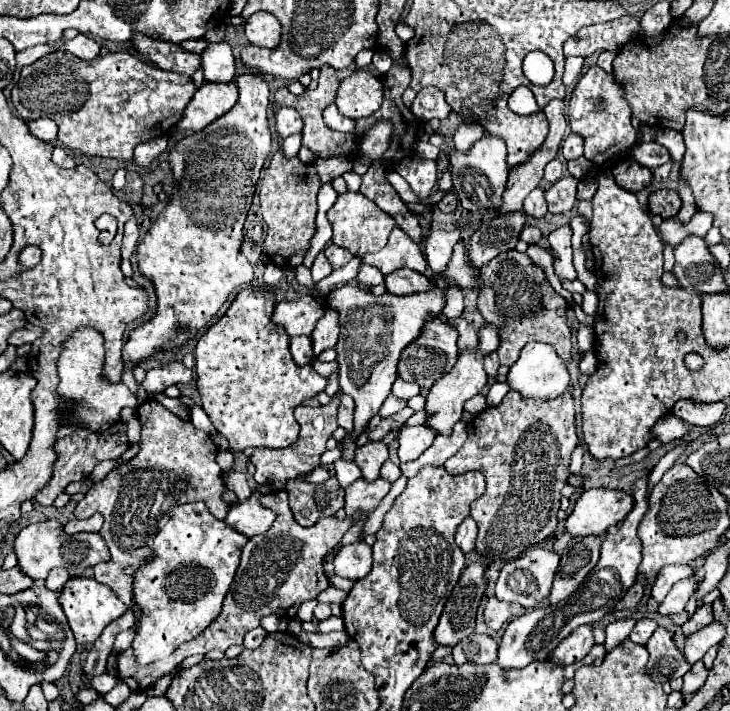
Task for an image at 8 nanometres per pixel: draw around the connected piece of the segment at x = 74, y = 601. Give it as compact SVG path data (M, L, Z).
M72 577L66 583L60 595L60 605L68 617L70 629L78 645L92 645L108 623L116 621L126 613L126 605L118 599L118 595L110 587L98 583L96 579L86 579L86 577Z

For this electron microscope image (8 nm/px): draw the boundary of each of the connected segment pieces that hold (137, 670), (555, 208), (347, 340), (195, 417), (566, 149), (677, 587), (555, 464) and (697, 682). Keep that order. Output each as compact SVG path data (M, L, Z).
M272 491L260 499L262 507L268 507L276 513L276 521L272 527L258 535L250 537L248 543L242 549L242 561L236 571L234 583L230 585L230 591L226 593L226 599L222 603L220 615L190 643L184 643L180 649L176 649L170 657L164 661L154 661L150 665L140 665L134 657L132 649L126 649L118 655L118 679L124 681L132 691L144 691L148 689L156 679L168 675L182 659L190 655L204 655L212 649L226 651L232 645L242 645L242 637L260 625L260 617L264 615L280 615L286 619L294 619L300 603L308 599L316 599L318 593L322 593L330 583L324 575L324 557L330 549L342 539L346 533L346 527L350 527L350 519L338 521L336 517L322 517L312 527L302 527L294 519L290 505L288 505L288 493Z
M562 177L548 191L546 202L550 213L568 213L576 203L576 179Z
M464 243L454 245L454 253L450 259L450 267L446 269L446 275L436 279L438 289L430 293L418 293L408 297L394 297L392 293L384 293L380 297L372 295L370 291L362 291L358 285L344 285L342 289L336 289L328 295L328 307L336 309L340 315L340 337L336 343L336 361L340 365L340 391L350 395L356 403L354 409L354 429L342 439L342 457L346 461L354 459L356 441L360 433L366 429L368 421L380 411L384 399L390 395L390 387L396 379L396 363L400 359L402 347L406 343L414 341L420 335L420 329L426 319L438 317L442 311L442 287L446 287L446 279L454 279L456 287L470 287L478 285L478 269L468 265L466 259L466 247Z
M200 405L192 407L192 425L194 425L196 429L200 429L200 431L208 433L210 437L216 437L216 435L218 435L218 431L214 429L214 425L210 423L208 415L202 411L202 407L200 407Z
M576 133L566 135L560 149L562 149L562 155L564 155L566 159L578 159L578 157L582 157L582 155L584 155L584 149L582 149L582 137L576 135Z
M692 575L690 579L682 579L678 583L674 583L674 587L670 589L670 593L666 595L666 599L660 603L658 613L660 615L670 615L670 613L682 613L684 605L688 603L688 599L692 597L692 593L698 587L698 575Z
M508 391L500 405L486 407L468 423L468 439L462 451L458 451L458 455L452 455L444 463L444 469L448 473L464 473L476 469L486 477L486 493L470 505L470 515L478 525L476 553L480 553L488 561L510 561L554 533L558 523L556 513L560 509L560 491L568 483L570 455L576 445L576 411L570 393L560 395L554 401L542 401L522 399L516 391Z
M698 661L698 663L694 663L692 665L692 669L682 677L684 679L684 687L682 687L682 695L690 695L690 693L694 693L704 681L706 681L706 667L702 665L702 661Z

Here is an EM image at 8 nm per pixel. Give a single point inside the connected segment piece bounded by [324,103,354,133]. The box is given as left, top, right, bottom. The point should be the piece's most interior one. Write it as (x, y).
(332, 118)

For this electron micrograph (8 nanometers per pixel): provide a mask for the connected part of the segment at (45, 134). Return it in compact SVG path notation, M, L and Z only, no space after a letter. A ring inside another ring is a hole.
M46 117L36 119L36 121L30 121L28 127L30 127L30 133L32 133L34 137L42 139L42 141L52 141L52 139L56 137L56 129L58 129L58 127L54 125L54 121L52 121L52 119L46 119Z

